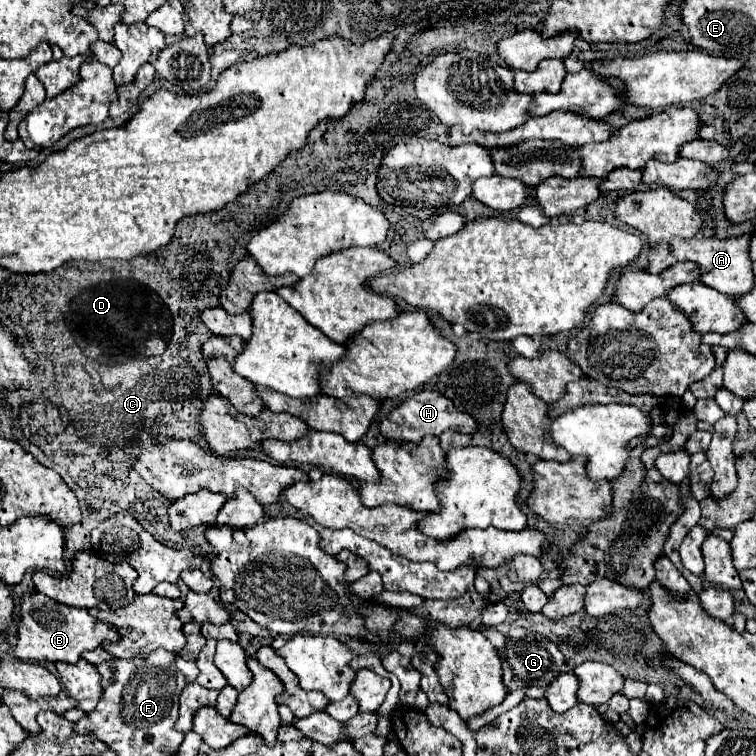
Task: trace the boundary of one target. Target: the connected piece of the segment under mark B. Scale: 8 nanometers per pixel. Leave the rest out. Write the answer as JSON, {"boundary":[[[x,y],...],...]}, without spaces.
{"boundary":[[[42,593],[26,595],[20,601],[22,621],[18,629],[18,645],[14,649],[14,657],[22,661],[66,661],[76,663],[84,651],[98,649],[104,641],[118,641],[118,629],[108,623],[92,623],[92,615],[86,609],[74,609],[62,605]]]}

